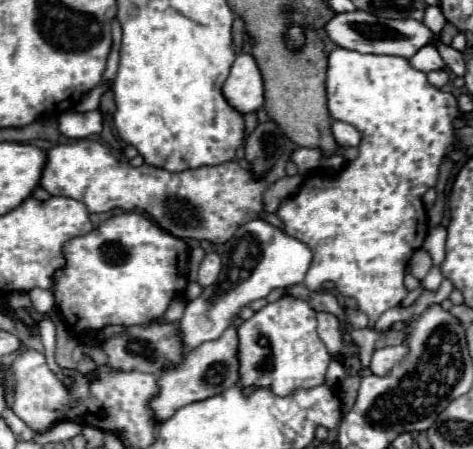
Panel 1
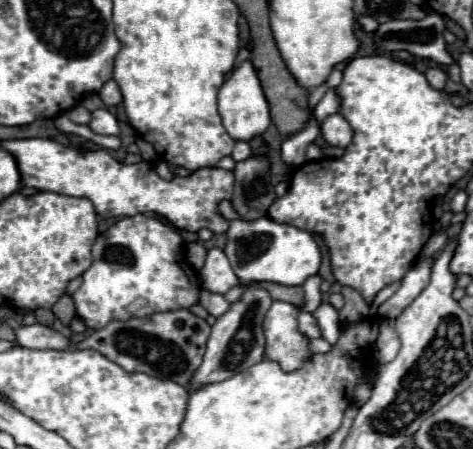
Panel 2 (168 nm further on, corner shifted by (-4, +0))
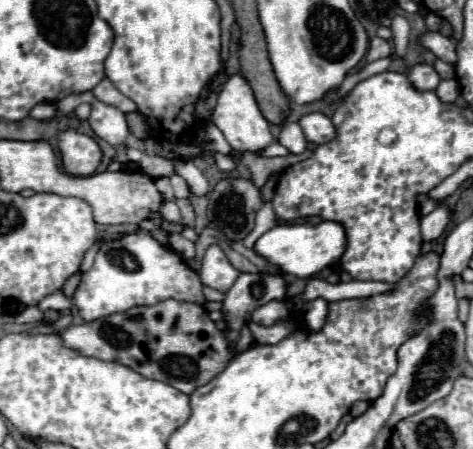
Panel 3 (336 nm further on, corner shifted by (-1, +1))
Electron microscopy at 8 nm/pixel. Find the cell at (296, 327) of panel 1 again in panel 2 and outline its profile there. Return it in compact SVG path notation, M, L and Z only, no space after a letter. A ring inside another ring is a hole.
M273 301L271 309L263 319L265 333L265 353L263 359L277 361L281 369L287 373L301 369L313 351L309 347L309 339L299 331L297 325L299 309L285 301Z

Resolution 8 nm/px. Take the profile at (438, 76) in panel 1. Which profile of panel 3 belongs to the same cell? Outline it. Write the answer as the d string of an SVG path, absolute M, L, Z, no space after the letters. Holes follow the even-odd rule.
M416 64L408 72L408 80L418 90L436 90L436 86L440 82L440 76L436 74L434 66L430 66L430 64Z

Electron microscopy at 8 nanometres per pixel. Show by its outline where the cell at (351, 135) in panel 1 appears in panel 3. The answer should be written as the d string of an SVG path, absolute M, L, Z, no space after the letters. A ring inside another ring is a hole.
M306 114L298 120L298 124L302 126L306 140L312 144L330 142L336 136L334 124L326 114Z

